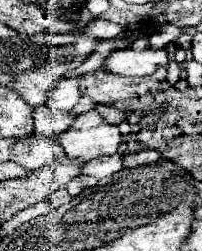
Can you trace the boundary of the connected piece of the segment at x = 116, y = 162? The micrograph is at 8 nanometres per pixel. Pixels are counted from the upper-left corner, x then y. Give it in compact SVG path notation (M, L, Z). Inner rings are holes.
M111 155L111 157L100 157L86 162L81 171L85 175L103 179L103 177L109 177L109 175L121 171L121 169L123 169L121 155Z

